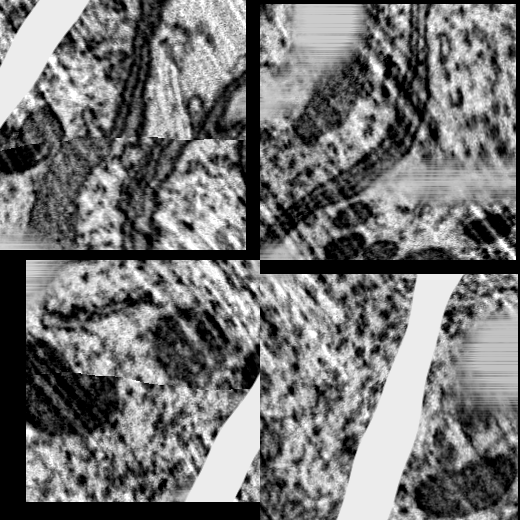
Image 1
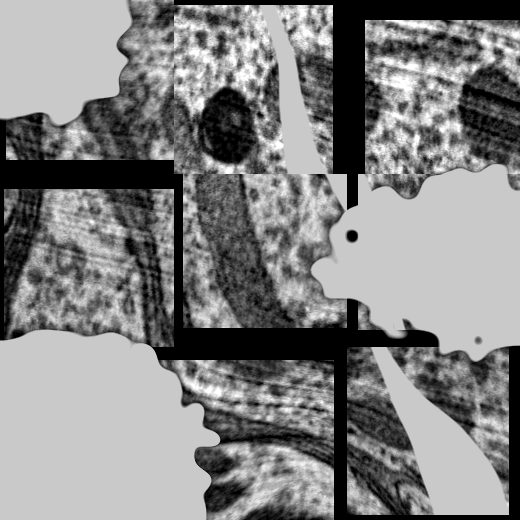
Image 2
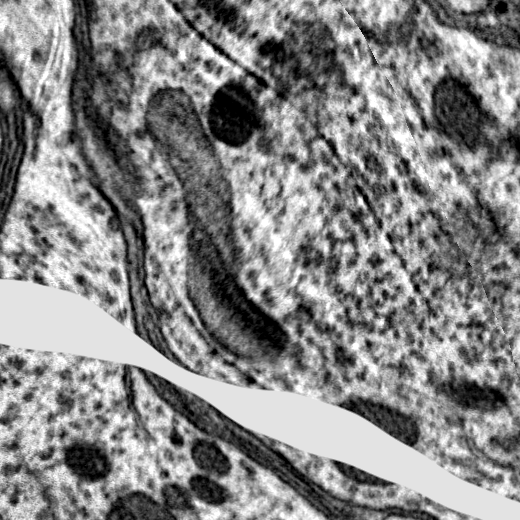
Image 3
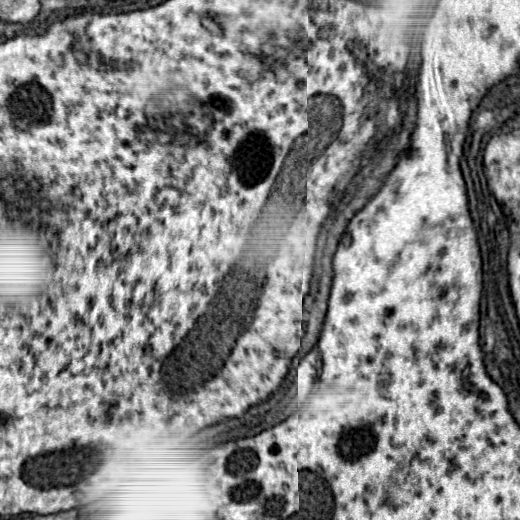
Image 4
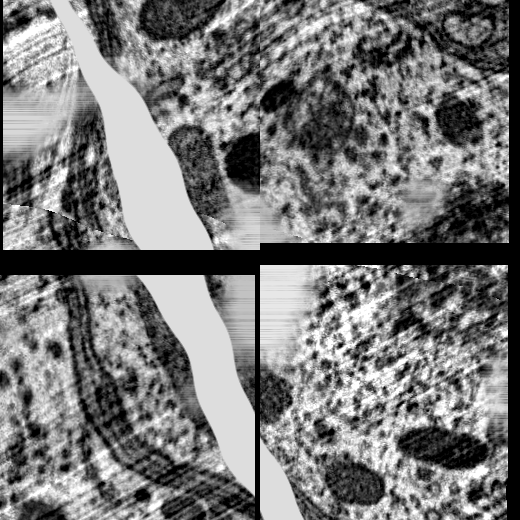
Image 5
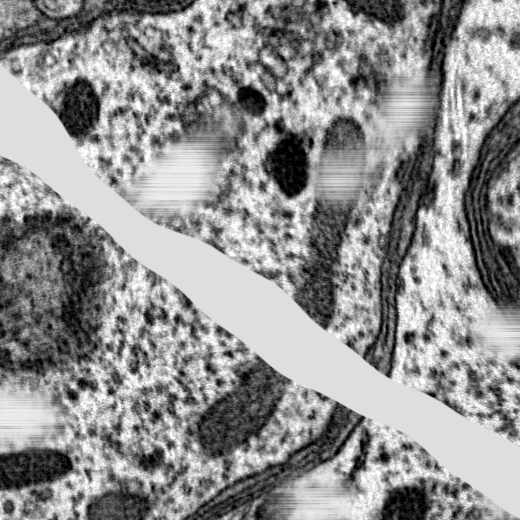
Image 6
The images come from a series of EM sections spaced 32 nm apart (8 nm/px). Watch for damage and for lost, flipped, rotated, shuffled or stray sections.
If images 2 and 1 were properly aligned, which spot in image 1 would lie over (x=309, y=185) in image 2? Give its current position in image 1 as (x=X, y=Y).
(x=278, y=15)

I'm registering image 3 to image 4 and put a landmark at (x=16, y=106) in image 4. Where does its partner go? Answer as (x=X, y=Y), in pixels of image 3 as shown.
(x=470, y=112)

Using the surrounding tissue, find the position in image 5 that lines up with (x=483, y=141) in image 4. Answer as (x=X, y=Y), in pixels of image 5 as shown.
(x=13, y=178)

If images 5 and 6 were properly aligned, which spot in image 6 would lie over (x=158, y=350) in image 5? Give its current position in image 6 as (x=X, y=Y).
(x=329, y=314)

